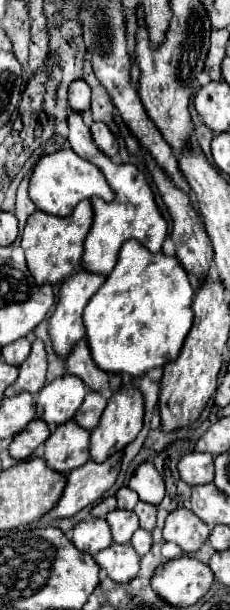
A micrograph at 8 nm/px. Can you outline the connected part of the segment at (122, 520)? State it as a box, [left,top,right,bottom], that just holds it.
[107,509,139,543]

